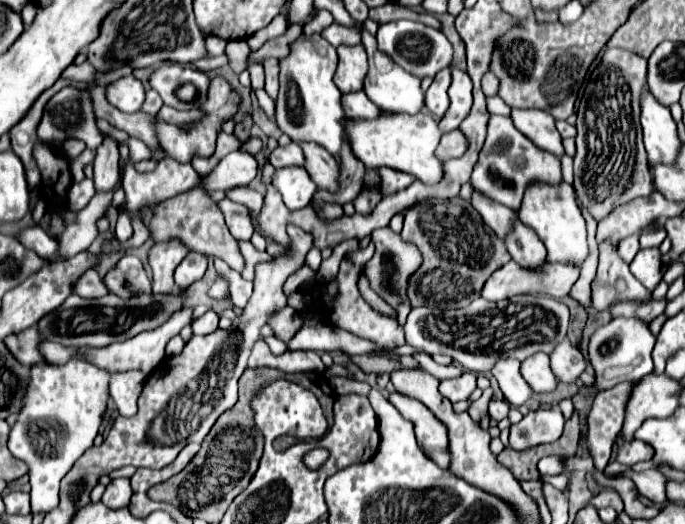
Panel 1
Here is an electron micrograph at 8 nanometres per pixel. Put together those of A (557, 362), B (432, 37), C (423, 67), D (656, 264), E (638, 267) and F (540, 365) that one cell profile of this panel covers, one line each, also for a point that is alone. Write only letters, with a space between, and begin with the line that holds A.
A
B C
D E
F

